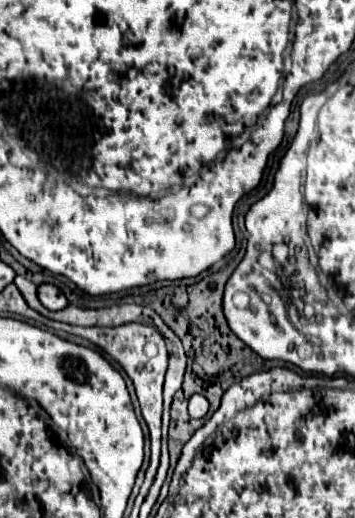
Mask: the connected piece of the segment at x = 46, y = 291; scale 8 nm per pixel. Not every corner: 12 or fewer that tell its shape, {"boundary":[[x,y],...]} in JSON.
{"boundary":[[49,283],[39,285],[41,303],[59,311],[65,309],[67,297]]}

